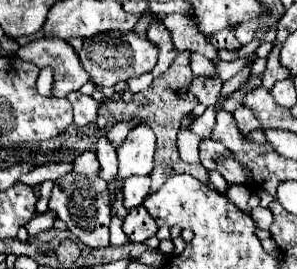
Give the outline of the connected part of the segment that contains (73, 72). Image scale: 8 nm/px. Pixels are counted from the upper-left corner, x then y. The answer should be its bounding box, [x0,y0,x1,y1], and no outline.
[17,37,89,97]

